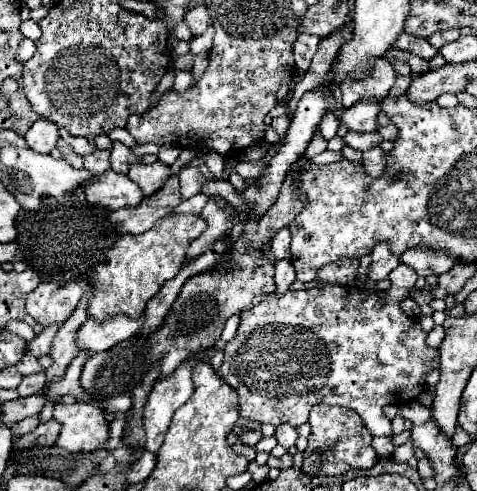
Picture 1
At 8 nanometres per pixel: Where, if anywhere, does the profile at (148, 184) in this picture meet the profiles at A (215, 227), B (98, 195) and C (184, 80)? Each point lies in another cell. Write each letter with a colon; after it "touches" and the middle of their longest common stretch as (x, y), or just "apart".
A: apart
B: touches (135, 184)
C: apart

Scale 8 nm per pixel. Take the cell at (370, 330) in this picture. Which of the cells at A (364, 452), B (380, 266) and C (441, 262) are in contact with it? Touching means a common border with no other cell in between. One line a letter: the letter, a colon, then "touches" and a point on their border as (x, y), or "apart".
A: touches (347, 408)
B: touches (392, 270)
C: touches (410, 266)

